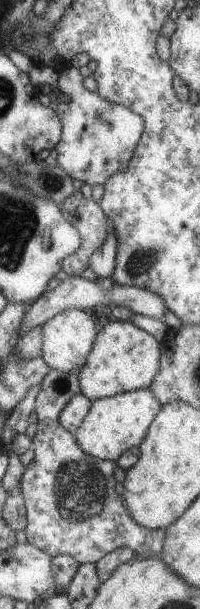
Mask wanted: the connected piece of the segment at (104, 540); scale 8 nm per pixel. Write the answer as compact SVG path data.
M55 370L47 372L40 381L41 387L34 399L34 411L37 415L35 435L31 439L34 456L20 477L20 492L26 509L26 526L24 533L26 541L38 547L51 557L59 554L71 556L77 563L94 564L108 551L125 546L134 553L133 558L145 559L160 556L164 542L164 528L148 530L132 520L128 509L122 502L121 496L115 493L113 469L116 462L99 460L86 454L76 442L74 434L68 432L59 422L58 415L72 395L79 394L78 373L62 374Z

